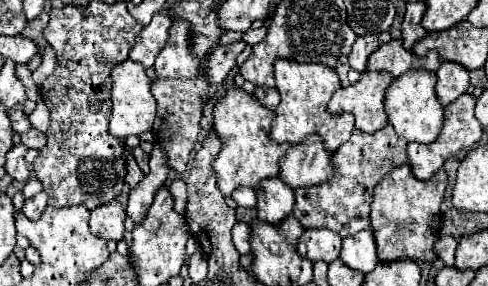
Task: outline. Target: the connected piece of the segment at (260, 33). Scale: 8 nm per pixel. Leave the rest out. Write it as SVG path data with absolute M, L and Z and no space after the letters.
M260 27L258 29L248 29L245 33L243 33L242 39L248 45L254 46L260 43L266 36L267 30L265 27Z

